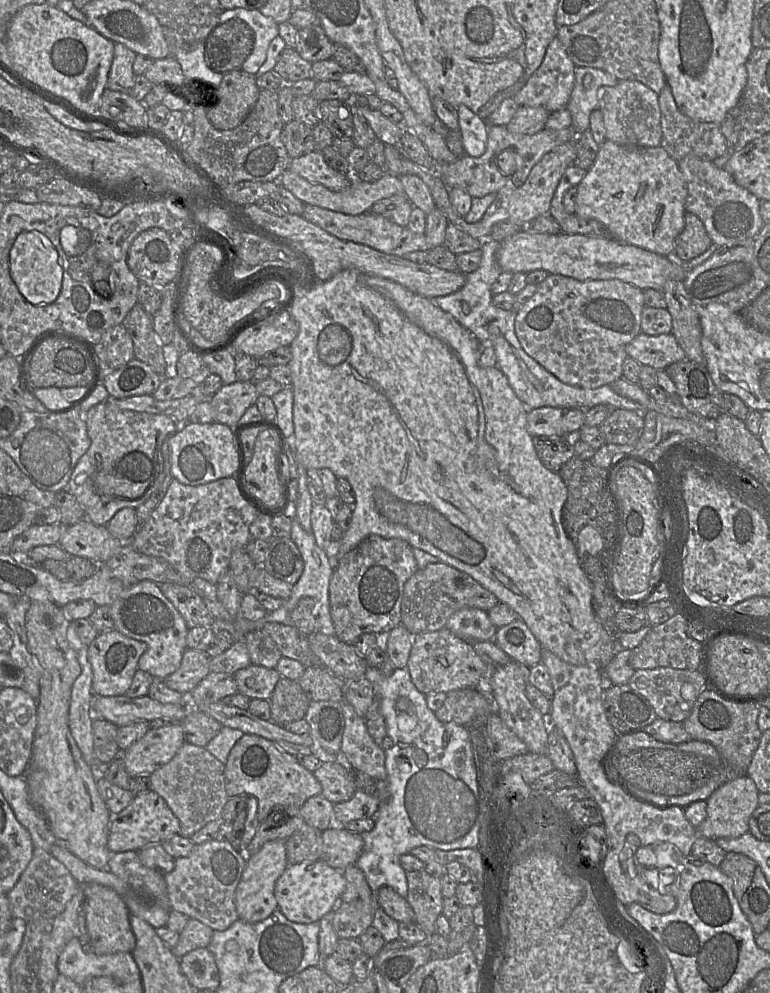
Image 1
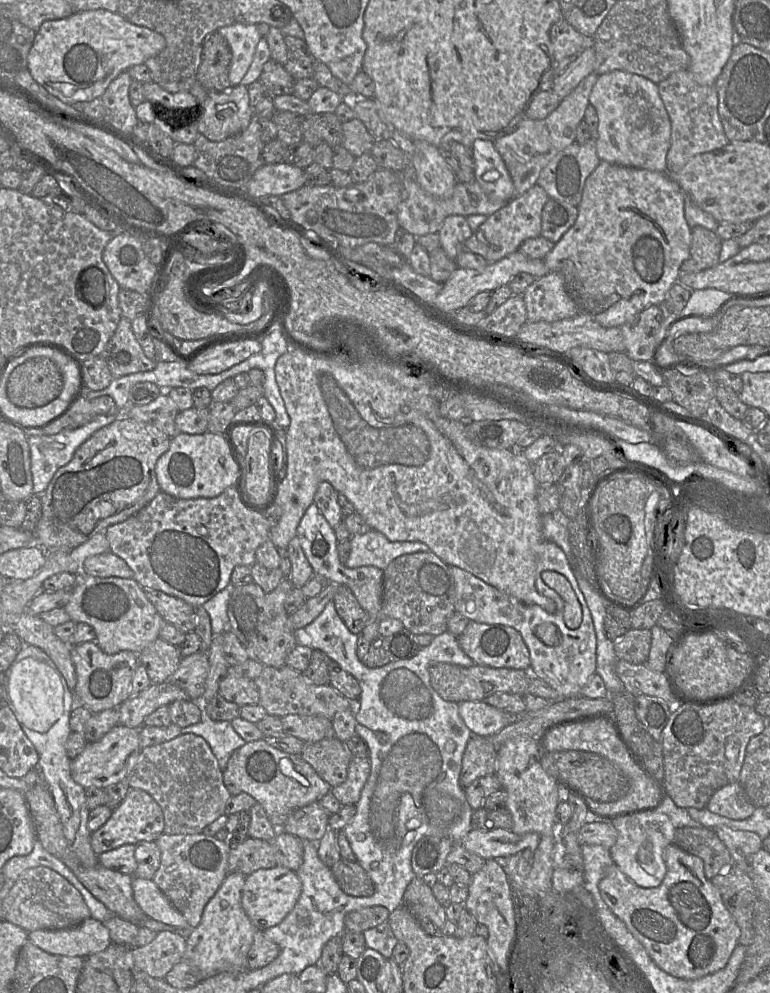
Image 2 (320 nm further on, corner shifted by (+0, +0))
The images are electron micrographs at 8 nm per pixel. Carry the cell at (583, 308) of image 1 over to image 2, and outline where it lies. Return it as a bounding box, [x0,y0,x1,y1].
[522,272,580,322]

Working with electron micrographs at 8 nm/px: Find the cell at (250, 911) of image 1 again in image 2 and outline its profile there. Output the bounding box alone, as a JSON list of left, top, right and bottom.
[184,873,257,977]

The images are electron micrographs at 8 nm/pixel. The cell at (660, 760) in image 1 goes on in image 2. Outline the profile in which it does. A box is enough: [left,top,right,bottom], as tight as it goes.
[540,719,664,815]

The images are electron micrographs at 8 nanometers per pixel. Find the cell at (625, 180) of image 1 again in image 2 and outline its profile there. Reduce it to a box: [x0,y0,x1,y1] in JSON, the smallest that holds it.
[543,160,691,327]

